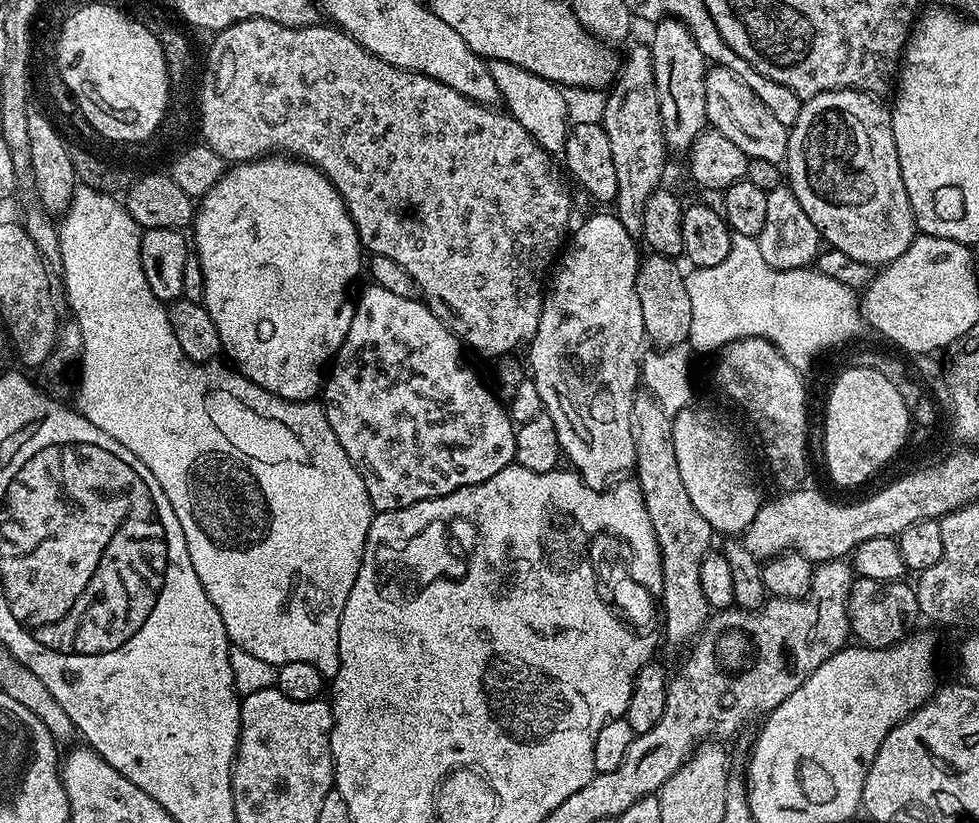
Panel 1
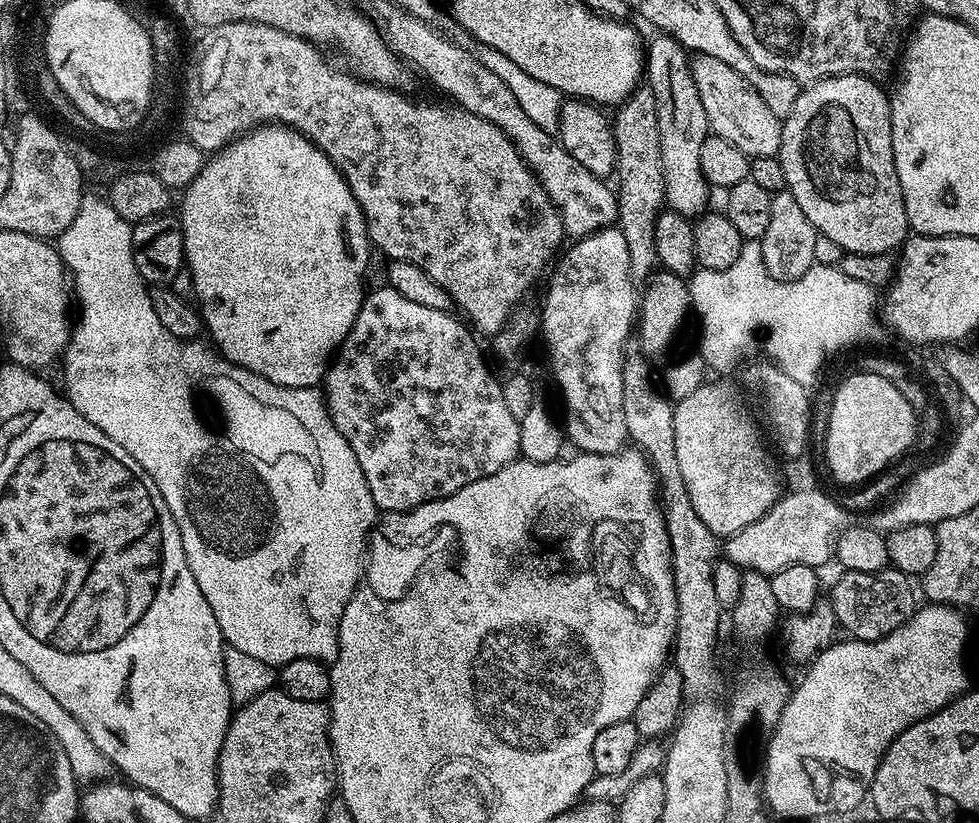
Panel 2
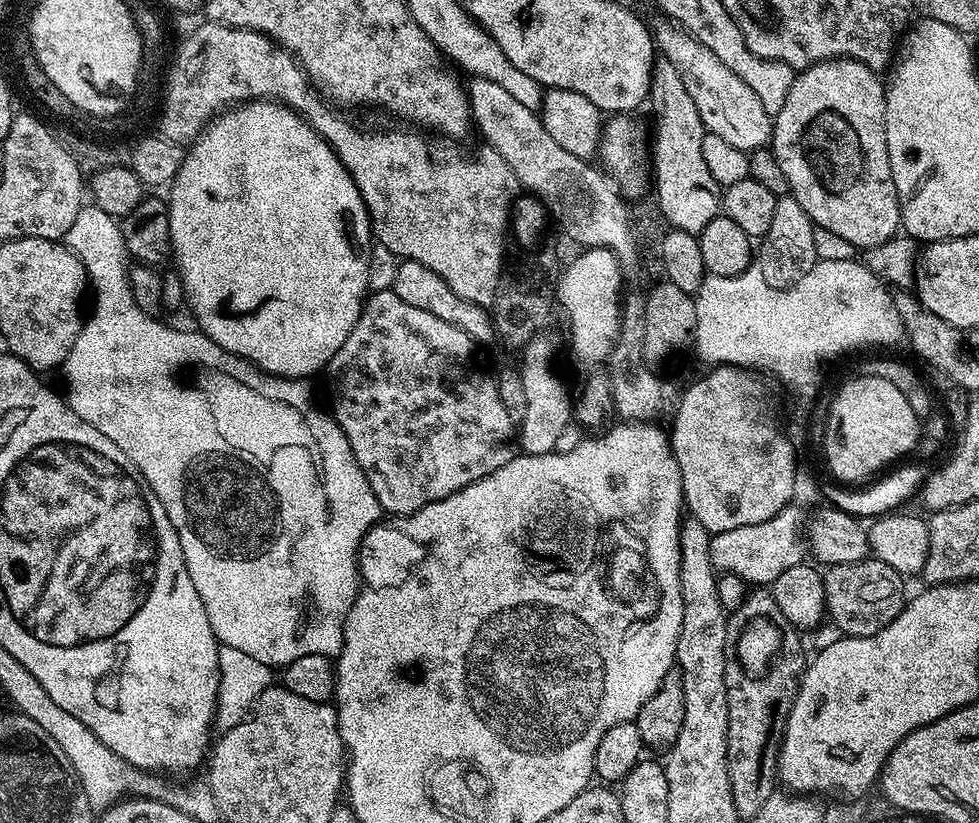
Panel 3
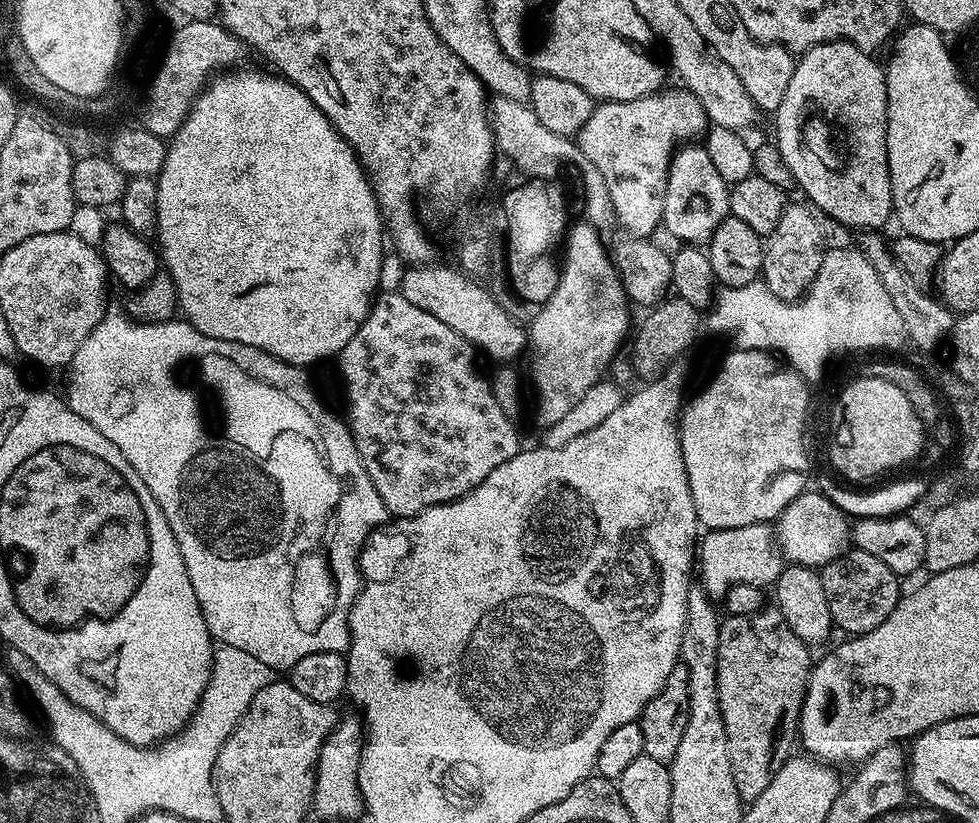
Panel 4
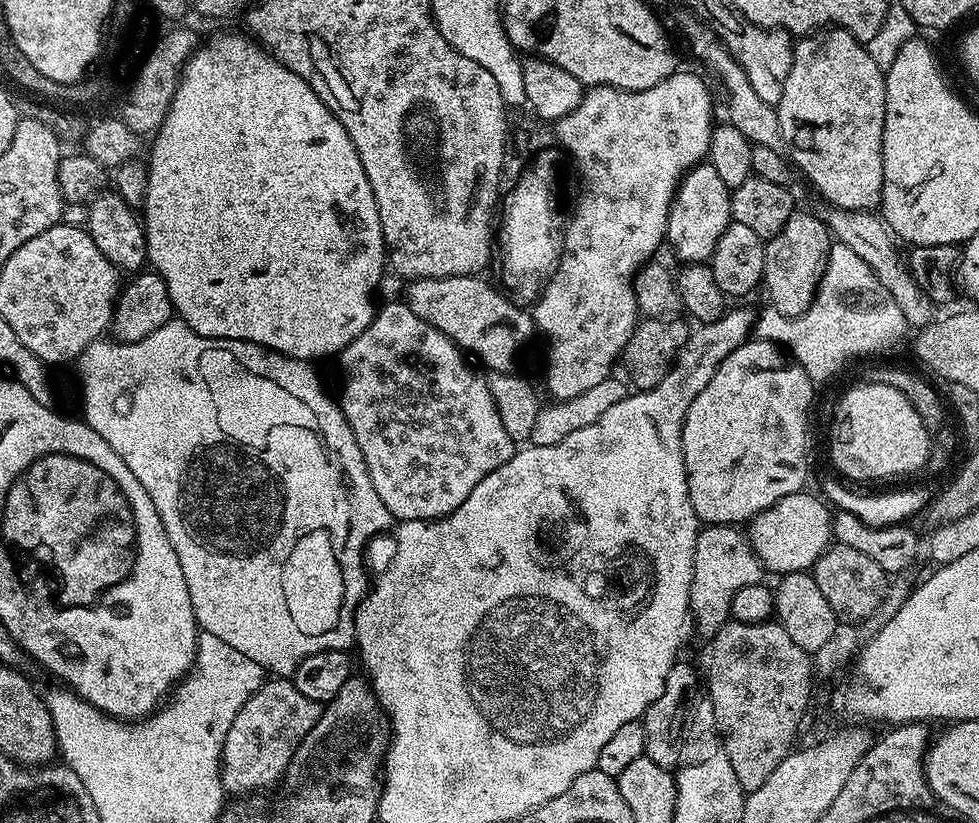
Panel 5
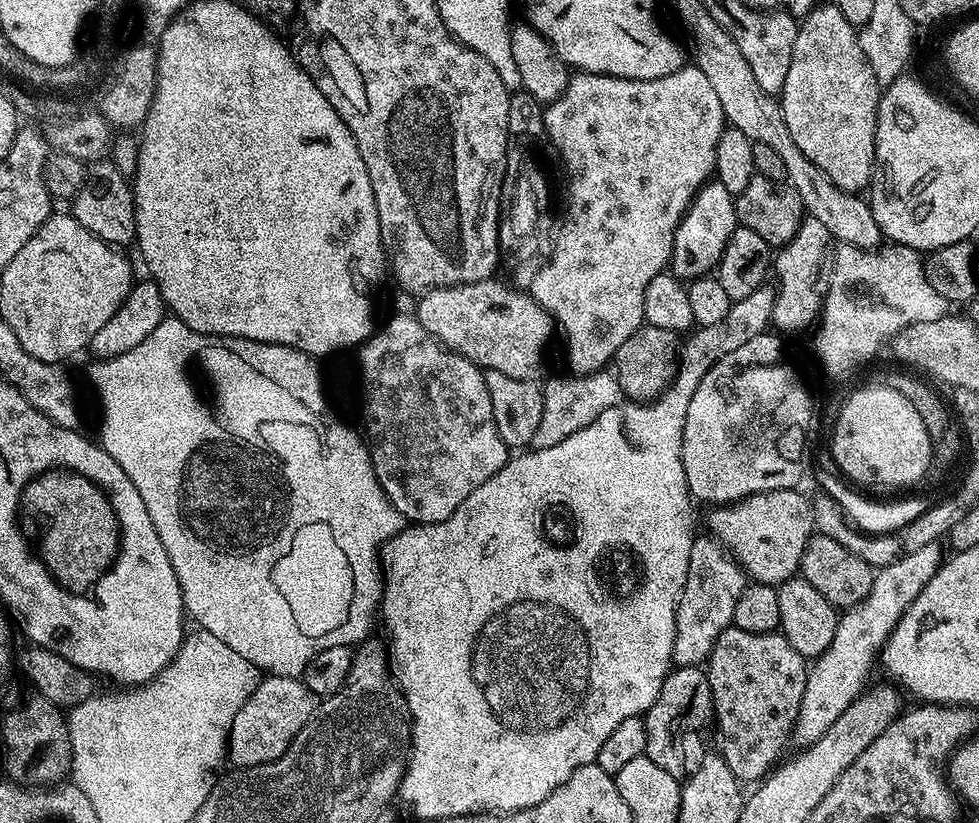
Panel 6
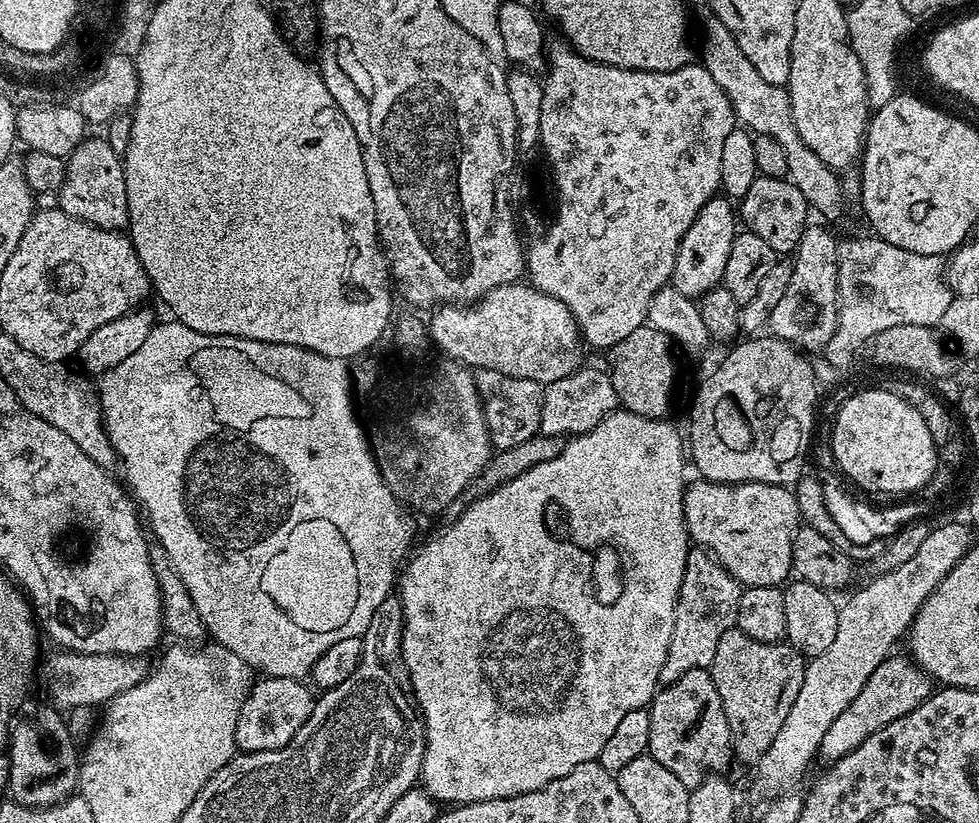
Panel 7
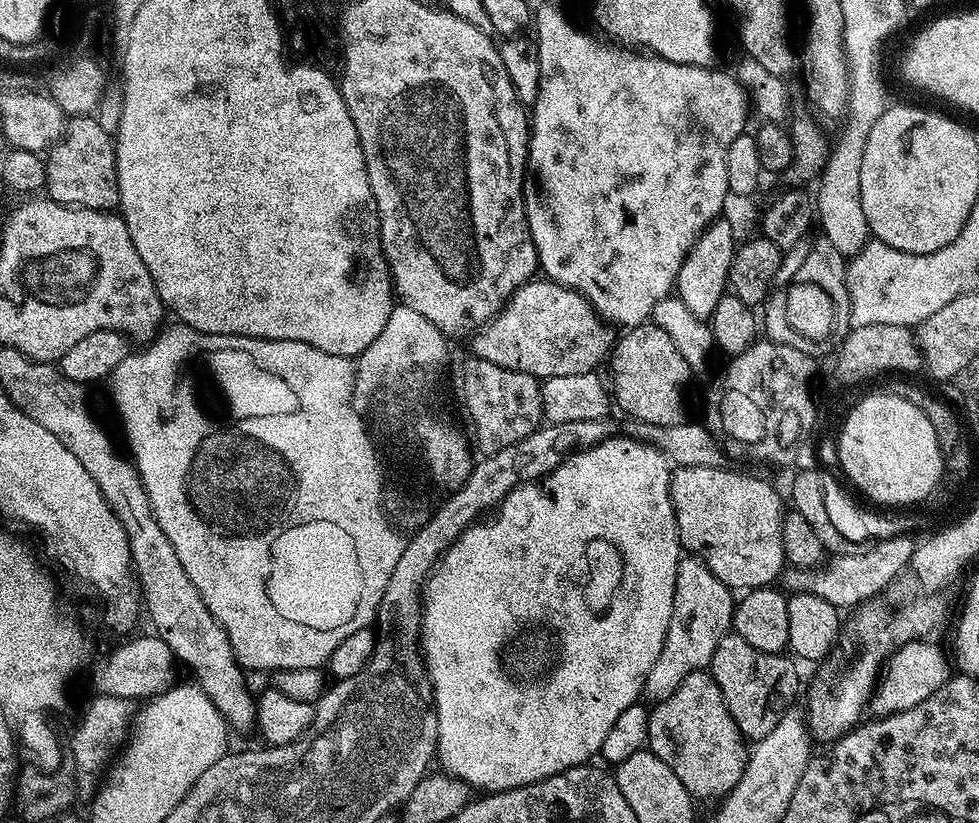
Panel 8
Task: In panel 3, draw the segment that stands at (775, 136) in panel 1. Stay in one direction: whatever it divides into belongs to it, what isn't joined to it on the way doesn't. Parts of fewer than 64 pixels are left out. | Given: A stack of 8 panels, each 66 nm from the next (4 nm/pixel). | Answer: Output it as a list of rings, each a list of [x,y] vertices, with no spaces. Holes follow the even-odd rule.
[[[656,14],[650,20],[652,43],[656,45],[657,53],[668,60],[674,70],[678,70],[678,78],[682,78],[694,106],[698,106],[698,114],[702,118],[705,129],[730,146],[738,146],[738,150],[750,153],[755,148],[763,148],[771,141],[773,117],[766,114],[762,101],[734,70],[729,70],[708,47],[702,46],[698,38],[685,32],[674,20],[669,20],[663,14]]]

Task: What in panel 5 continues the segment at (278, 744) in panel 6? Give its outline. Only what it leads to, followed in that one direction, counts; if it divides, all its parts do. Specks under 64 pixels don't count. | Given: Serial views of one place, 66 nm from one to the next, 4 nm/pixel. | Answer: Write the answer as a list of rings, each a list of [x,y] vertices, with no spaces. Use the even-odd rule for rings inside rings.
[[[268,678],[260,689],[246,702],[246,706],[242,706],[242,710],[238,710],[238,718],[234,718],[234,723],[230,725],[230,734],[226,734],[226,742],[224,743],[224,754],[220,766],[220,781],[224,783],[225,793],[232,794],[239,788],[268,788],[271,784],[276,784],[280,779],[285,779],[286,773],[291,769],[296,755],[296,748],[306,738],[306,734],[310,734],[310,730],[318,722],[322,708],[321,705],[315,704],[310,698],[306,698],[306,694],[298,691],[298,686],[292,684],[288,678]]]

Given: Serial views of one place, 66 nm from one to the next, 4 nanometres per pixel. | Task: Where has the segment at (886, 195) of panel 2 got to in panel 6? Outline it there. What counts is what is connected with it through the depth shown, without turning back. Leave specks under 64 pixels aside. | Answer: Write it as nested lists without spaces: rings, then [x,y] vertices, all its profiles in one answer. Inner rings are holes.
[[[831,2],[817,3],[816,7],[811,8],[807,16],[799,21],[794,38],[794,55],[790,57],[790,70],[786,74],[786,86],[780,91],[778,99],[782,114],[786,118],[786,127],[790,129],[790,138],[794,138],[798,150],[802,150],[802,154],[806,154],[806,158],[810,158],[810,162],[814,162],[814,166],[818,166],[818,170],[827,174],[834,186],[853,194],[863,193],[872,183],[872,173],[876,167],[876,123],[878,122],[881,95],[882,85],[877,82],[874,70],[870,70],[870,62],[866,58],[866,54],[862,54],[857,25],[849,22],[842,14],[842,10],[838,10],[838,6],[834,6]]]

